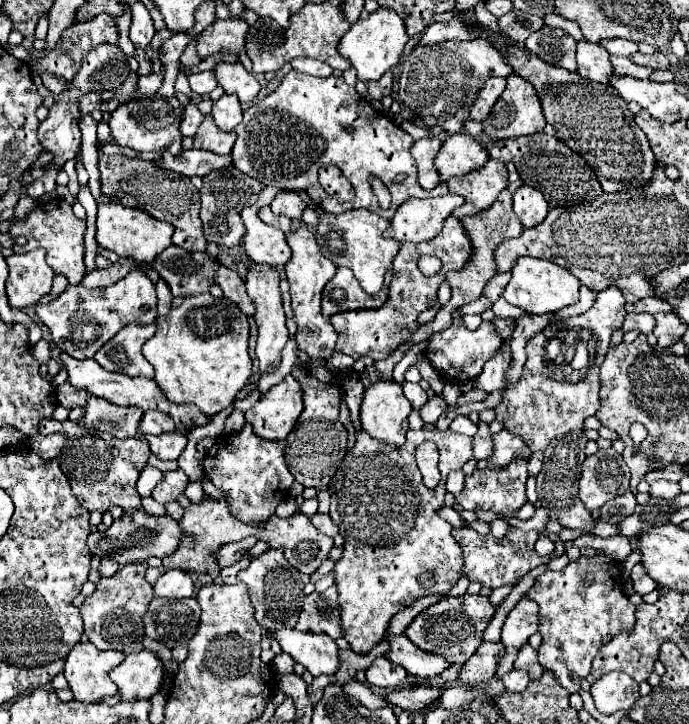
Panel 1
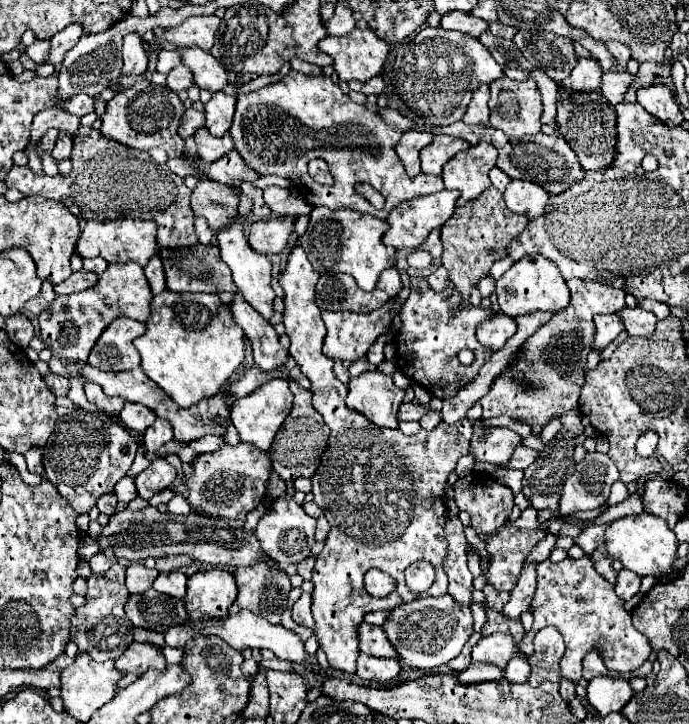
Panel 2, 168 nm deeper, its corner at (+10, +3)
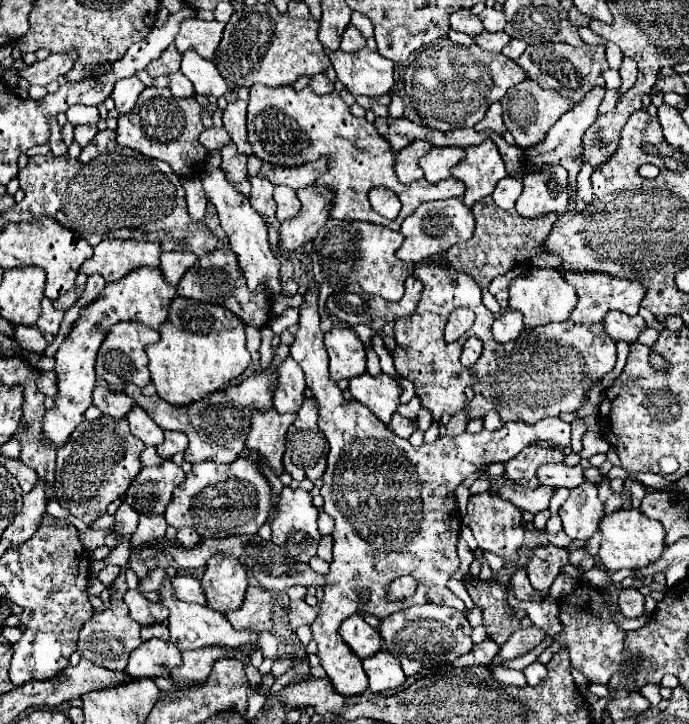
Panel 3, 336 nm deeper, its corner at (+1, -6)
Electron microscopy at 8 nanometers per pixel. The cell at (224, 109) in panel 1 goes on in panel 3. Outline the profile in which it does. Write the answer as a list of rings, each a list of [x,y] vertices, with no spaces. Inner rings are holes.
[[[233,101],[225,107],[223,111],[223,127],[229,133],[231,141],[237,145],[237,149],[245,155],[251,155],[251,145],[247,141],[247,131],[245,131],[245,111],[247,111],[247,101]]]

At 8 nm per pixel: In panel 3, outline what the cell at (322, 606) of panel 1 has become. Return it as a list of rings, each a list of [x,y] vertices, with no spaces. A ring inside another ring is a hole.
[[[291,601],[289,621],[291,621],[291,625],[293,625],[295,629],[301,627],[301,625],[313,625],[317,613],[319,613],[319,605],[309,607],[305,601]]]

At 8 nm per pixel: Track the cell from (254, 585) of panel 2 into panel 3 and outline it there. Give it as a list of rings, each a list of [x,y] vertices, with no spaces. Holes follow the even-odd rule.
[[[249,587],[243,605],[235,611],[229,611],[225,617],[235,629],[251,627],[255,631],[271,631],[273,607],[275,607],[275,597],[269,591],[261,587]]]

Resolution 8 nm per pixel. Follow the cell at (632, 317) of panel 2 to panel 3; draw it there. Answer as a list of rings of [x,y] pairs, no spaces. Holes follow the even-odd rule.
[[[619,311],[607,313],[607,317],[603,319],[603,325],[611,339],[625,341],[625,343],[635,343],[639,339],[639,335],[647,329],[647,323],[643,321],[641,315],[629,317]]]

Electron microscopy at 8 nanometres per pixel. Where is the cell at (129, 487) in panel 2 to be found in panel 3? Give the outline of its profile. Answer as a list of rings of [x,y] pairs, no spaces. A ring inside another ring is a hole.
[[[123,503],[117,513],[115,513],[115,519],[117,519],[117,525],[115,529],[125,535],[125,533],[133,533],[137,529],[137,523],[139,523],[139,513],[135,513],[135,509],[129,509],[127,503]]]

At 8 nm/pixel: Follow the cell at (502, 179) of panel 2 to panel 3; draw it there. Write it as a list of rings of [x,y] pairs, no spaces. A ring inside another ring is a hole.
[[[505,177],[503,181],[497,183],[495,191],[493,191],[493,201],[501,207],[501,209],[513,209],[517,197],[521,195],[521,181],[515,181],[515,177]]]

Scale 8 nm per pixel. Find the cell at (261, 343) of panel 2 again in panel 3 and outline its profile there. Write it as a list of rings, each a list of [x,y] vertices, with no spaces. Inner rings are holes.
[[[287,357],[277,369],[277,387],[273,391],[273,407],[279,413],[299,411],[299,405],[303,401],[303,389],[305,389],[303,371],[299,369],[299,363],[293,357]]]

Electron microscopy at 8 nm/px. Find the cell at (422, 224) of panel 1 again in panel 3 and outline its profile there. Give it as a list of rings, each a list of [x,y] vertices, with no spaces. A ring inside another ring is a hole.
[[[445,199],[445,201],[429,201],[421,203],[403,223],[401,233],[405,237],[403,245],[397,249],[397,257],[405,263],[419,263],[435,253],[447,251],[455,243],[467,241],[467,237],[473,235],[475,219],[471,209],[463,205],[461,199]]]

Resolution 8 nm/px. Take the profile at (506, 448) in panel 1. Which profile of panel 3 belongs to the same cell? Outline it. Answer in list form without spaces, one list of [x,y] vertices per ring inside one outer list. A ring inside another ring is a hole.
[[[555,463],[555,465],[539,465],[537,477],[539,477],[539,481],[543,485],[573,489],[573,487],[583,483],[583,467],[581,465],[567,467],[567,465],[559,465],[559,463]]]

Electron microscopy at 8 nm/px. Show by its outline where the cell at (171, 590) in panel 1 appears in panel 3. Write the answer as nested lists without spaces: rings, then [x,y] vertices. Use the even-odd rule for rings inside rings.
[[[177,575],[171,579],[171,587],[173,587],[173,593],[179,601],[185,601],[185,603],[199,603],[199,605],[205,605],[205,593],[201,589],[201,583],[191,577],[191,575]]]

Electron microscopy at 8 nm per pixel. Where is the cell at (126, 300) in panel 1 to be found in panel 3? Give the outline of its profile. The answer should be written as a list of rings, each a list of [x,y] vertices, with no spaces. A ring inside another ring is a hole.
[[[139,267],[117,283],[107,283],[103,293],[99,293],[99,297],[91,301],[87,309],[83,309],[79,321],[75,321],[75,325],[71,327],[71,331],[55,353],[55,373],[59,391],[55,397],[55,409],[47,411],[43,421],[43,433],[55,443],[55,447],[67,441],[75,427],[85,419],[85,409],[91,407],[91,393],[95,387],[95,357],[109,329],[119,321],[137,321],[151,329],[159,329],[159,325],[169,313],[169,303],[173,297],[175,287],[171,287],[163,279],[159,267]]]

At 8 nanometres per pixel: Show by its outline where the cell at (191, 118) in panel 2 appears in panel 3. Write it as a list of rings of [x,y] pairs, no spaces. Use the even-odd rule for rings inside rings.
[[[209,127],[205,129],[201,135],[199,135],[199,143],[203,147],[207,147],[209,151],[211,149],[221,149],[223,145],[227,145],[231,141],[231,137],[227,135],[227,131],[223,127]]]

